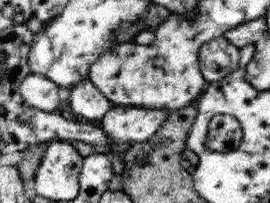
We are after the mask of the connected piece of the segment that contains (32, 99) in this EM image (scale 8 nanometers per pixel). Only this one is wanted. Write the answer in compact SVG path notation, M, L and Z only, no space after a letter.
M27 75L21 81L19 90L25 103L40 111L54 113L60 107L61 88L43 75Z

